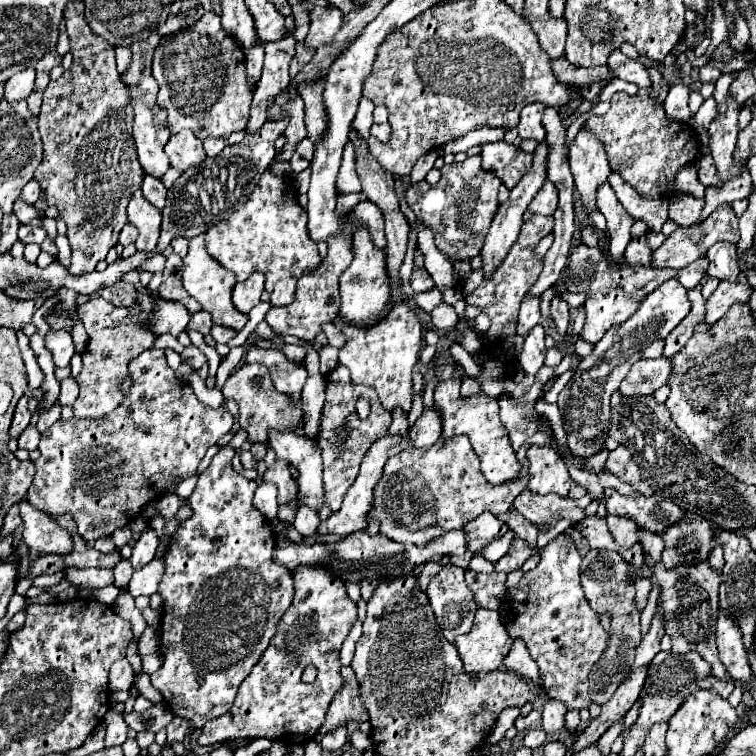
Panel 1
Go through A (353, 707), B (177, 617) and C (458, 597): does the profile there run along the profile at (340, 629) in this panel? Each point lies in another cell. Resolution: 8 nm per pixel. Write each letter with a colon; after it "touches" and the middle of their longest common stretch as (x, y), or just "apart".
A: touches (333, 699)
B: touches (261, 655)
C: apart

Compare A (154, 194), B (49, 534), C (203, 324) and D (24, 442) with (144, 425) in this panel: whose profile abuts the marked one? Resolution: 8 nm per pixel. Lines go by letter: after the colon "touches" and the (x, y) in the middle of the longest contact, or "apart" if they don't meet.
A: apart
B: touches (35, 507)
C: apart
D: touches (39, 441)

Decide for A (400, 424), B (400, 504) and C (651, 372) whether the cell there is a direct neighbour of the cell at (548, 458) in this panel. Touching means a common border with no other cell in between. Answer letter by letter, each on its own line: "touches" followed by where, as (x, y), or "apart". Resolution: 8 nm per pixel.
A: apart
B: touches (529, 460)
C: apart

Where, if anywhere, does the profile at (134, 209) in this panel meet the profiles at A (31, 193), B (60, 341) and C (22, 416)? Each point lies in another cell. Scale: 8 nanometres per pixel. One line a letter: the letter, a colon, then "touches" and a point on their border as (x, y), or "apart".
A: apart
B: apart
C: apart

